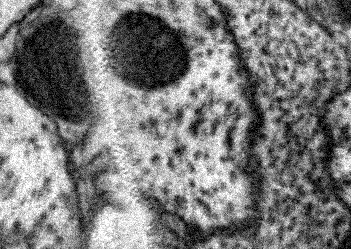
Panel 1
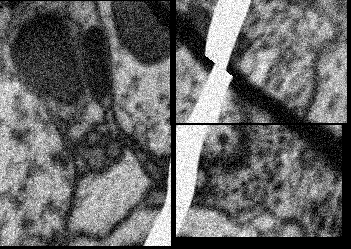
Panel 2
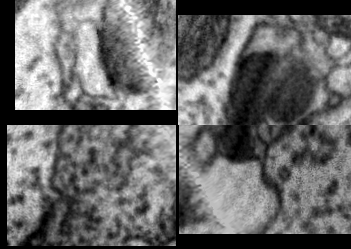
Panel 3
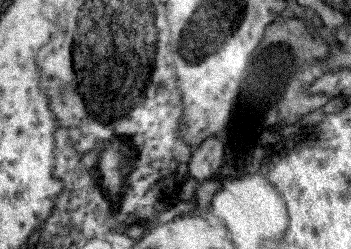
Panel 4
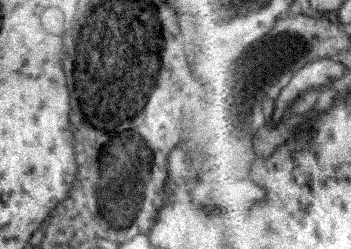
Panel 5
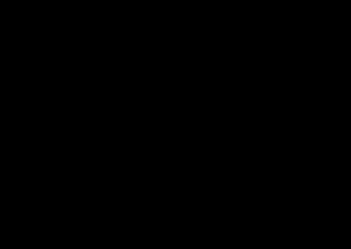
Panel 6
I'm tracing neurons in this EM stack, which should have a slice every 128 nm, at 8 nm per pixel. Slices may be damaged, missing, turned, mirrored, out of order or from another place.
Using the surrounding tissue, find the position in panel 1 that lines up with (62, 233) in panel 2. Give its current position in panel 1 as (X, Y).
(78, 245)

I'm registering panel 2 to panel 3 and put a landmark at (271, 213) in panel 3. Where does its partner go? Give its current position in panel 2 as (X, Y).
(61, 218)

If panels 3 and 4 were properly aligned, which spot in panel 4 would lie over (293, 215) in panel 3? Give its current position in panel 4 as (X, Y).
(301, 245)

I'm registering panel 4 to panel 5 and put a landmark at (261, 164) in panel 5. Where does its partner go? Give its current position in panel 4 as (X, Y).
(265, 161)

